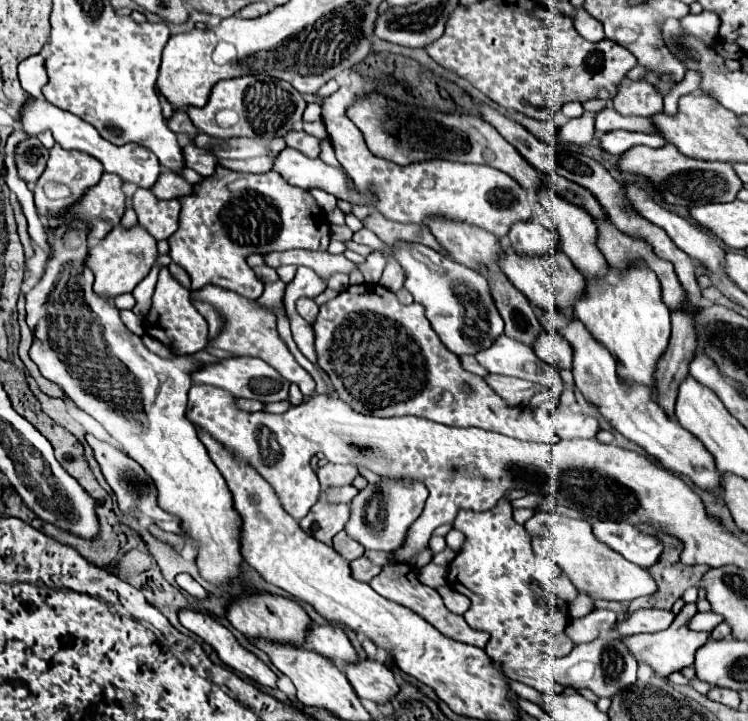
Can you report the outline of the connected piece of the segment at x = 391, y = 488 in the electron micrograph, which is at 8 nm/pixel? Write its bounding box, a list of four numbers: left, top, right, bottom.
[345,479,427,551]

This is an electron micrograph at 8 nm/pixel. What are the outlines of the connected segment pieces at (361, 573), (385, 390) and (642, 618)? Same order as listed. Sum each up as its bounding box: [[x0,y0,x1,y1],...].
[[349,557,381,583],[313,285,559,443],[615,609,675,637]]

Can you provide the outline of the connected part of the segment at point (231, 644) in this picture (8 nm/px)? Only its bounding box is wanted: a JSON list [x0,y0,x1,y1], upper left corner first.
[179,609,277,689]

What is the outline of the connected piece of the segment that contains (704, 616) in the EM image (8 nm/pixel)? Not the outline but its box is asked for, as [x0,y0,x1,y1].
[689,613,723,631]

